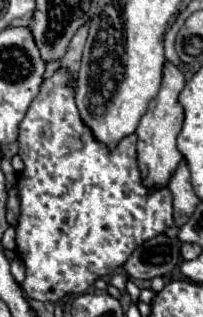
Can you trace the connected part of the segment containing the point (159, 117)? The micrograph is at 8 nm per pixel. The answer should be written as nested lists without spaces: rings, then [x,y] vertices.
[[[166,61],[160,91],[150,101],[146,113],[142,115],[142,119],[138,123],[138,129],[136,129],[136,135],[138,135],[138,167],[142,171],[144,185],[148,185],[148,187],[166,185],[168,179],[172,177],[176,165],[182,159],[182,153],[176,147],[176,137],[178,137],[182,123],[184,123],[184,109],[178,103],[178,95],[180,95],[180,89],[184,89],[184,83],[186,83],[184,73],[176,65]]]

